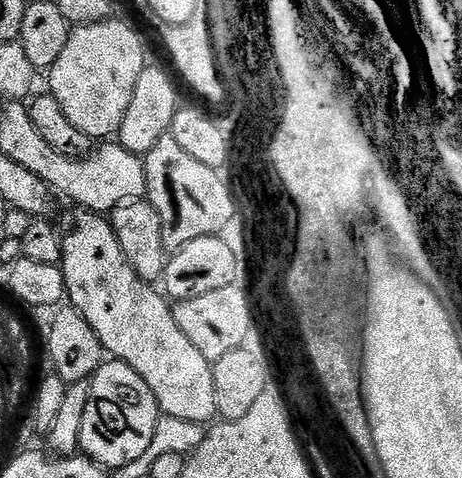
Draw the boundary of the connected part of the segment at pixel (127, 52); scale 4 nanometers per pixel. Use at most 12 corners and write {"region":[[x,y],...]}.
{"region":[[124,21],[78,25],[47,74],[90,139],[119,134],[146,58]]}

